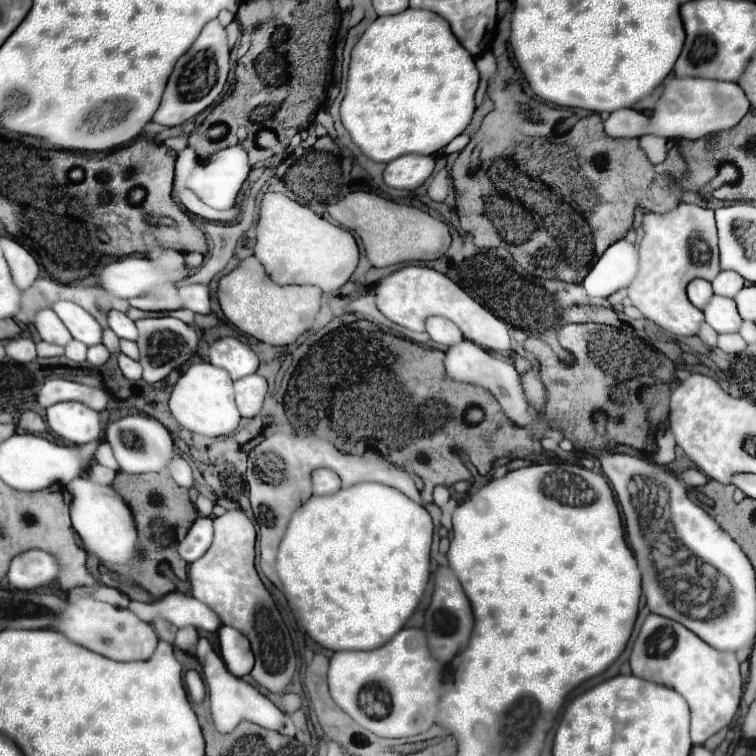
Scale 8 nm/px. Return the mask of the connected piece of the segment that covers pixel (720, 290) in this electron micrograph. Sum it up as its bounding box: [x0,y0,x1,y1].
[713,272,745,298]

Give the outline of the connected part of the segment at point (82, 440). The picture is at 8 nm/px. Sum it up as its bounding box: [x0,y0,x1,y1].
[45,402,103,444]

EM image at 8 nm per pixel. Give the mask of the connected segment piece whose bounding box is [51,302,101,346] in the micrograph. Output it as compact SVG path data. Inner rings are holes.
M53 302L51 310L61 318L61 322L67 326L67 330L71 332L71 336L75 340L79 340L87 346L101 342L101 326L97 324L97 320L91 314L87 314L79 306ZM63 306L67 306L67 308L63 308Z

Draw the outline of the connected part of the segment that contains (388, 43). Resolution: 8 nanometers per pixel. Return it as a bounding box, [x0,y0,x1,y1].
[339,8,479,162]

